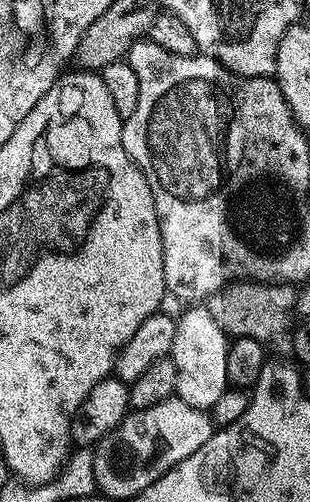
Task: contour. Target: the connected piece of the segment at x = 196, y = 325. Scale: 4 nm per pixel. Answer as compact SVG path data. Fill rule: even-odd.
M193 304L176 319L177 331L175 344L171 344L169 357L175 364L174 395L183 400L183 404L191 404L191 408L212 411L219 396L223 396L229 386L227 380L227 352L230 339L211 316L208 305Z

